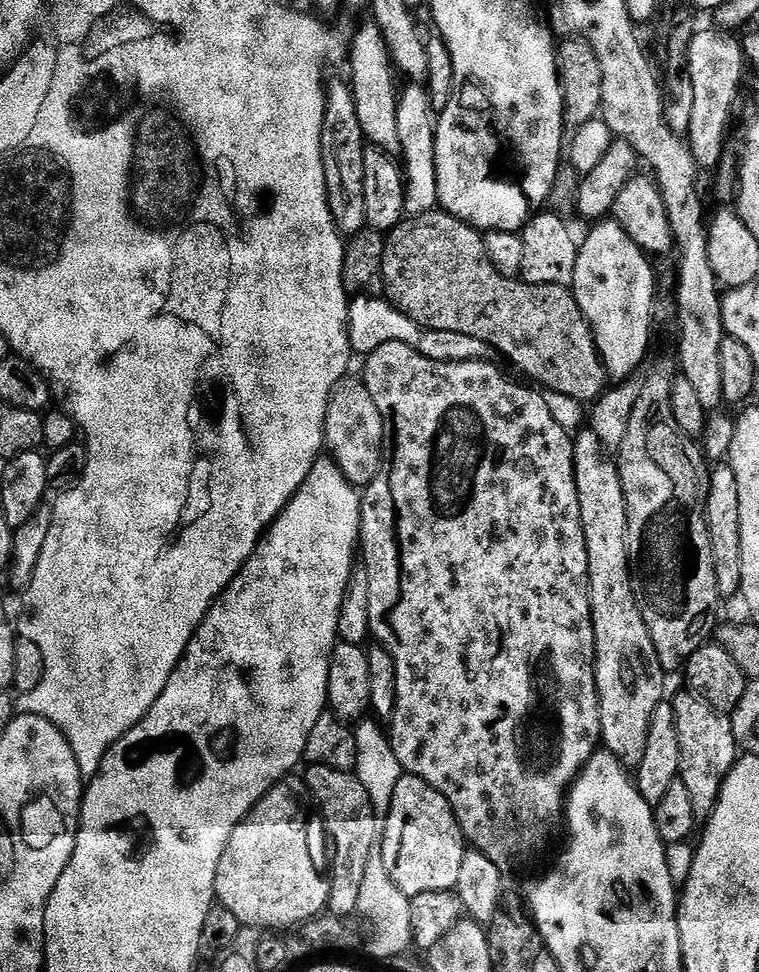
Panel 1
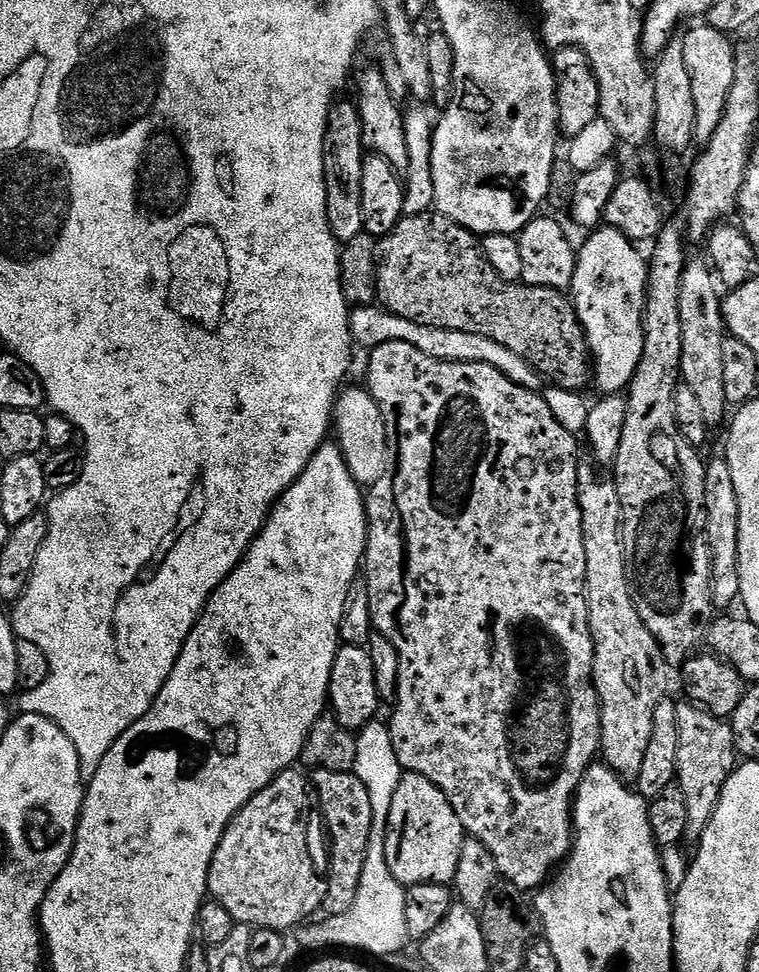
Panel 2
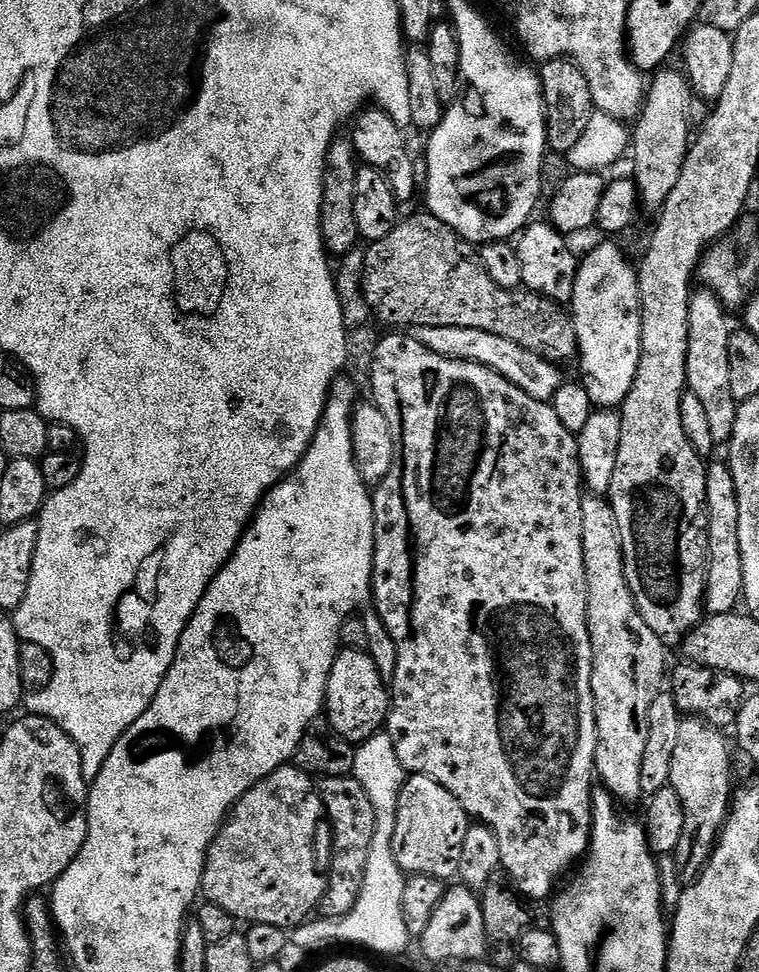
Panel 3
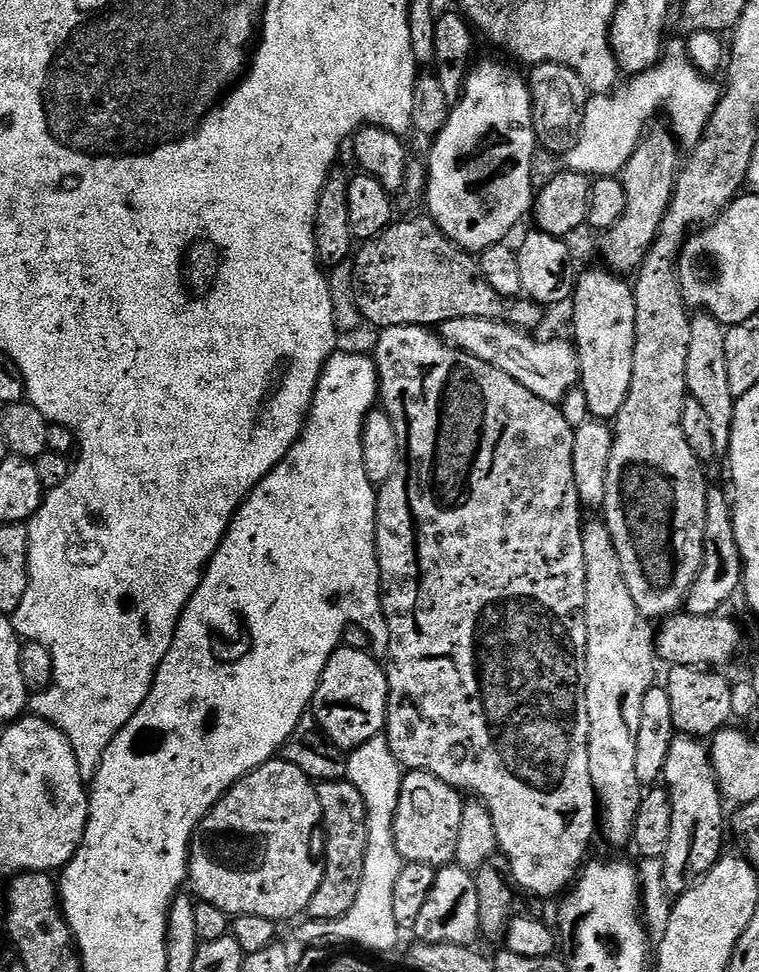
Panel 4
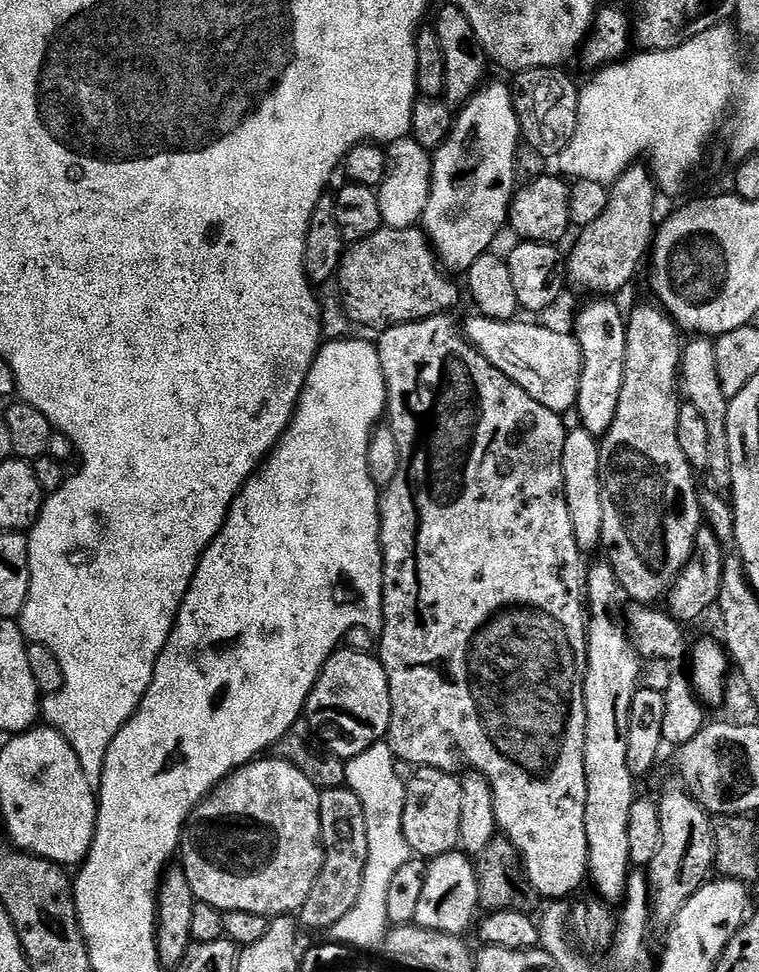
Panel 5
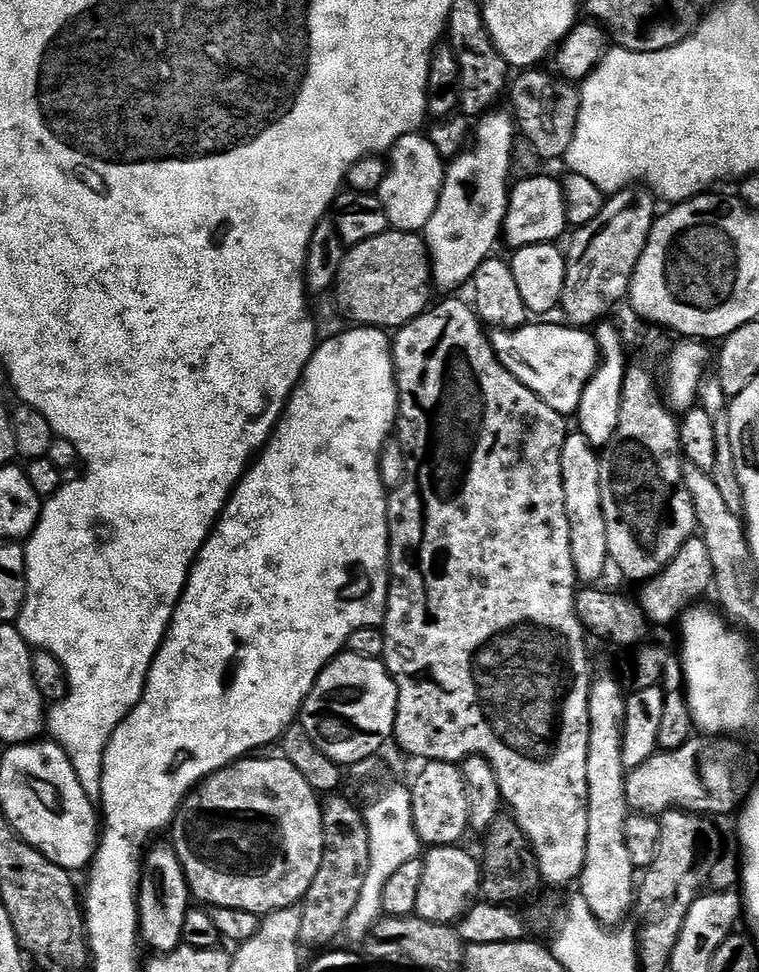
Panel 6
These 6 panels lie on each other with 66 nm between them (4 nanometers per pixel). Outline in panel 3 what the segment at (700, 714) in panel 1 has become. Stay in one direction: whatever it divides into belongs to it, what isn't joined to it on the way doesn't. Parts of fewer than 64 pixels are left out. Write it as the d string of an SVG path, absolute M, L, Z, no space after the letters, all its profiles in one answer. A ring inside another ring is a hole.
M695 718L681 719L678 726L678 738L674 742L673 757L670 758L669 785L674 794L681 799L684 811L684 825L682 826L682 838L679 839L675 850L676 865L681 881L691 882L700 875L712 856L712 849L716 843L716 837L727 820L730 811L730 797L734 791L732 784L732 764L728 761L728 744L724 741L725 733L719 728L713 728L705 720Z

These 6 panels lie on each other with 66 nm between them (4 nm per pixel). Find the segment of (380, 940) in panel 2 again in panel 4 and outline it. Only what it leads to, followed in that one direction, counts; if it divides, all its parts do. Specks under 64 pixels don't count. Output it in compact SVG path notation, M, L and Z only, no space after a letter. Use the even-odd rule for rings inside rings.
M382 734L353 749L347 761L346 778L358 788L367 806L367 850L358 899L340 920L307 919L301 921L302 924L297 923L294 926L297 926L294 938L304 946L320 946L330 940L340 940L370 950L386 952L397 944L400 935L397 919L394 918L394 889L406 862L398 854L397 843L394 842L393 820L397 814L404 772L390 750L387 737Z

